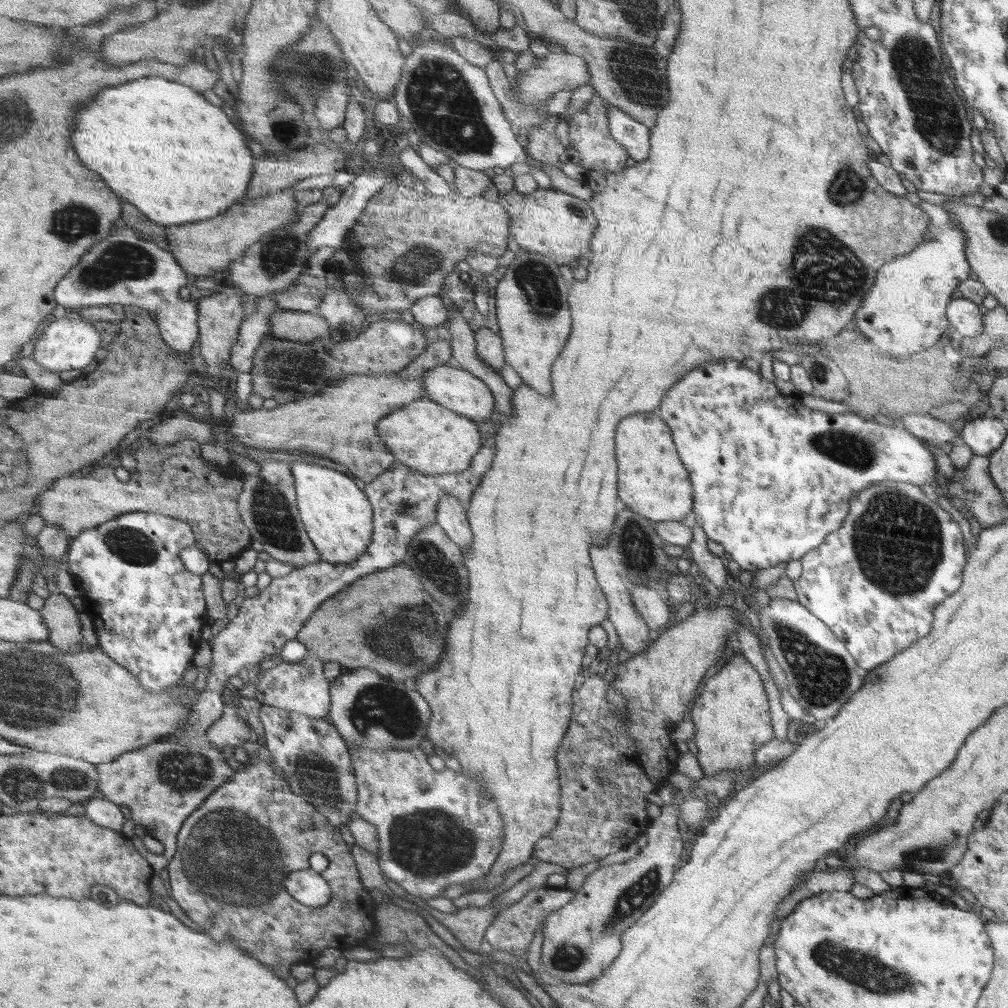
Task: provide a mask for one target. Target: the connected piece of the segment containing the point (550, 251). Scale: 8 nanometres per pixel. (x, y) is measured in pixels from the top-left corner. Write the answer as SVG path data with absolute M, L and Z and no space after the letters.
M538 188L528 194L508 190L500 193L499 201L511 214L511 235L523 251L548 256L561 265L574 265L579 256L592 254L590 239L598 220L584 199L554 188Z

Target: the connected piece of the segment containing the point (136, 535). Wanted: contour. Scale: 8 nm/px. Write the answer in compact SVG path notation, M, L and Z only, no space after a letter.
M136 511L84 531L73 539L69 550L70 571L79 581L89 613L98 623L95 629L98 645L108 656L139 676L140 682L151 692L162 692L181 684L200 650L202 630L208 625L210 616L204 577L194 574L180 554L180 550L196 544L195 530L188 522L168 516L166 512Z

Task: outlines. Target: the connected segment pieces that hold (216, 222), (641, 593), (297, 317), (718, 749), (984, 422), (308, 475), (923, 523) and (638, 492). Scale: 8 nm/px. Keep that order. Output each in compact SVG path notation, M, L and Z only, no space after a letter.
M291 187L273 191L262 198L244 198L231 206L223 215L207 221L196 221L183 225L167 226L169 250L189 274L216 276L219 272L230 271L231 266L243 260L244 252L260 237L271 230L290 224L297 217L300 204L295 200L296 190Z
M636 586L630 590L630 595L632 595L632 602L635 603L636 610L643 615L648 628L658 630L668 622L668 616L670 616L668 606L648 586Z
M280 309L267 319L271 322L270 334L279 339L292 339L300 343L317 338L329 338L332 329L323 316L313 311Z
M735 653L705 684L689 714L695 724L693 740L698 747L695 756L702 772L705 776L714 776L722 770L748 770L755 764L757 750L774 738L762 680L748 661Z
M990 414L971 419L961 429L962 444L968 445L975 455L986 457L994 453L1007 435L1000 419Z
M292 462L299 514L304 531L320 553L321 560L330 564L354 562L367 552L373 540L372 506L366 492L362 492L352 478L308 462Z
M878 482L856 495L850 514L839 530L816 549L799 558L802 575L793 586L802 606L819 618L836 638L845 642L856 664L873 670L927 636L934 624L934 608L962 586L966 552L958 522L910 483Z
M656 410L624 418L620 434L616 434L615 452L620 458L620 498L626 500L624 506L654 522L683 521L692 510L694 490L672 442L671 430Z

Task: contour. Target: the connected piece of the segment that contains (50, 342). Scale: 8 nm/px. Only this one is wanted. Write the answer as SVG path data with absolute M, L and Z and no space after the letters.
M68 314L66 318L51 319L50 325L45 329L45 333L33 345L31 354L38 359L48 370L52 372L64 372L64 370L83 369L90 366L96 360L96 354L102 348L102 338L104 332L98 330L100 324L79 316Z

